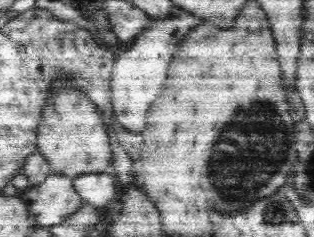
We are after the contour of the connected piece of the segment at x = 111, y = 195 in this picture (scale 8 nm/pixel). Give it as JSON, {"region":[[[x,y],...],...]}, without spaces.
{"region":[[[106,171],[75,176],[74,187],[84,203],[100,209],[114,207],[117,200],[117,185]]]}

